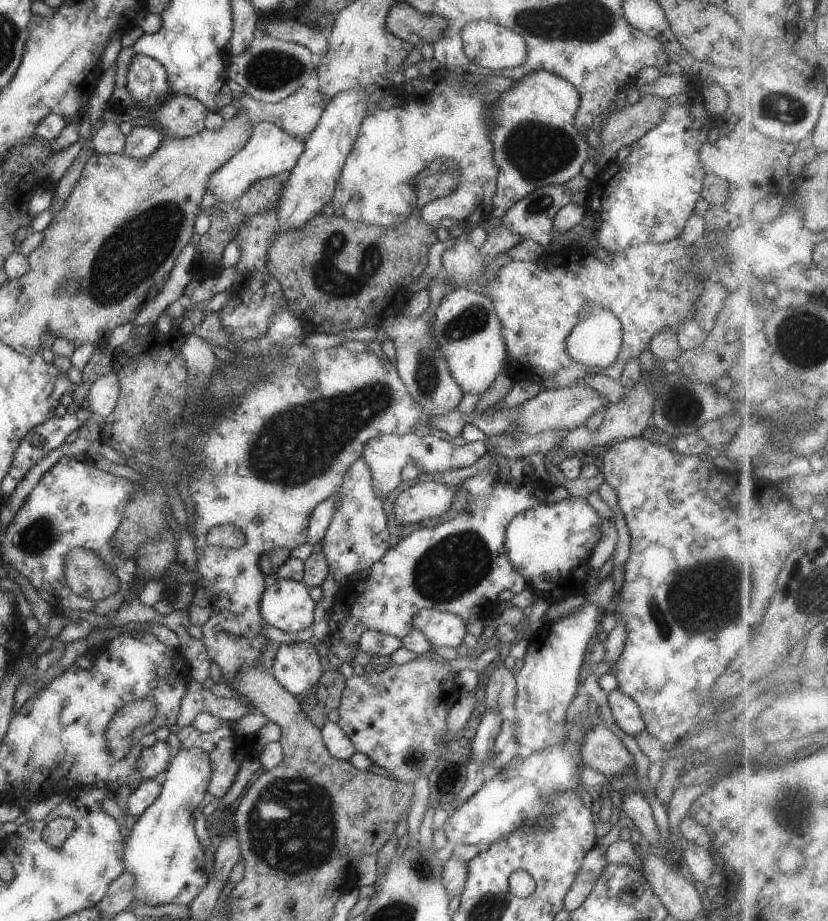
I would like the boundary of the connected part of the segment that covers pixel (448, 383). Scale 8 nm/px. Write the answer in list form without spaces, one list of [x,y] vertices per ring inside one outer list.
[[[434,277],[427,287],[431,303],[426,312],[416,319],[411,319],[404,314],[389,316],[383,320],[379,327],[387,332],[390,339],[395,344],[397,350],[397,362],[395,367],[402,382],[406,385],[408,392],[428,414],[432,416],[444,416],[452,412],[464,396],[462,389],[456,384],[454,378],[448,370],[445,358],[439,352],[437,345],[433,342],[430,334],[431,318],[435,308],[440,304],[443,296],[453,290],[452,284],[442,277]]]

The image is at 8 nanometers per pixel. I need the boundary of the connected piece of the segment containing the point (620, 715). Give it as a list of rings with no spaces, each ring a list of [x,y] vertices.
[[[616,687],[607,696],[610,710],[616,724],[634,738],[645,730],[640,707],[622,689]]]

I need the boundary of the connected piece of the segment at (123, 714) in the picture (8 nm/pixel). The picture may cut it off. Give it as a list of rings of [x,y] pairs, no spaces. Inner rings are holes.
[[[152,697],[126,703],[112,718],[107,728],[110,752],[118,760],[128,756],[132,746],[132,732],[137,726],[147,725],[157,713]]]

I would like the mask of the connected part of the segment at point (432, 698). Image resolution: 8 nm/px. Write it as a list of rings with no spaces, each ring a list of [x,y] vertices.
[[[425,654],[402,665],[390,663],[361,675],[354,674],[352,678],[345,680],[345,689],[337,708],[337,723],[358,752],[367,756],[376,766],[388,770],[394,779],[412,785],[420,775],[428,777],[439,760],[450,750],[449,746],[441,751],[438,749],[443,746],[441,741],[447,729],[447,716],[462,696],[456,683],[457,675],[448,661],[438,661]]]

